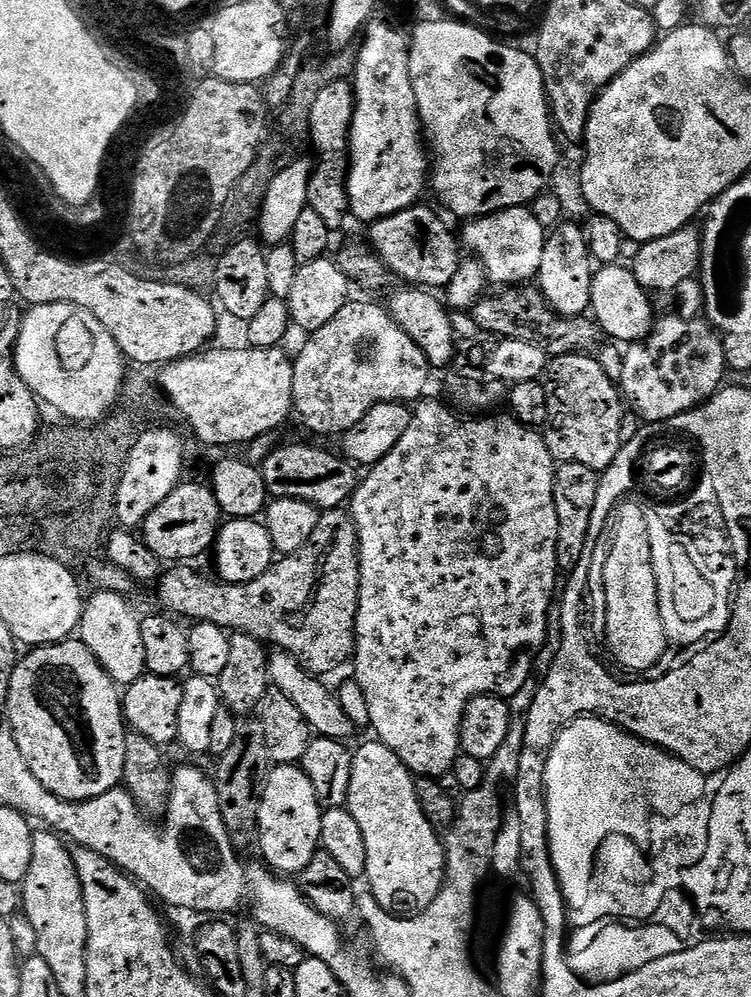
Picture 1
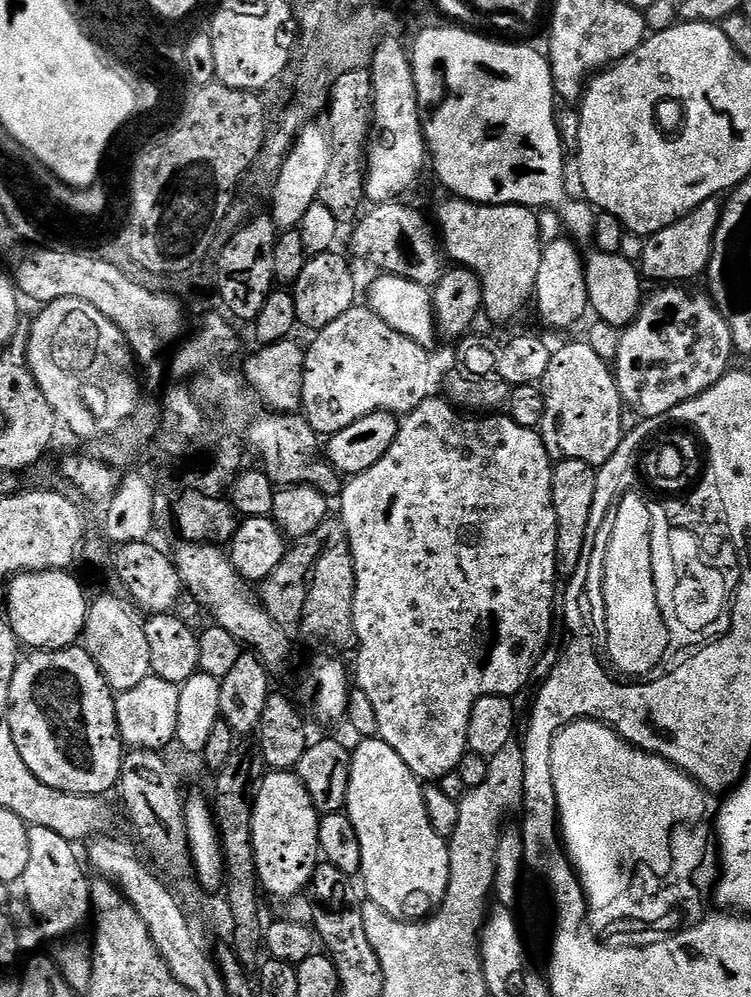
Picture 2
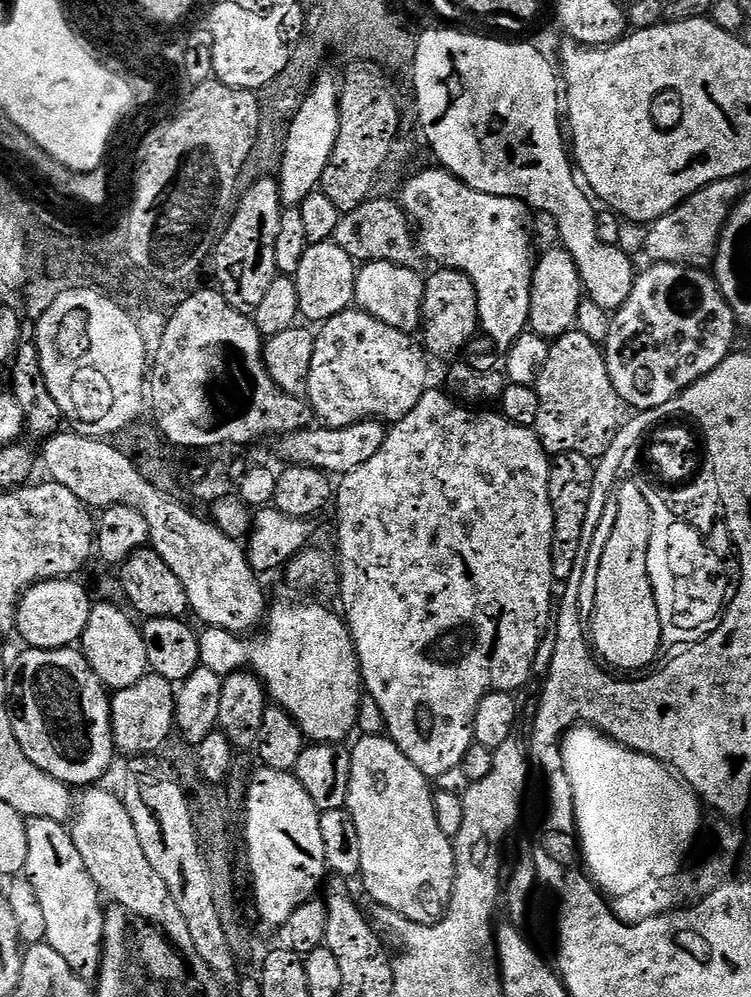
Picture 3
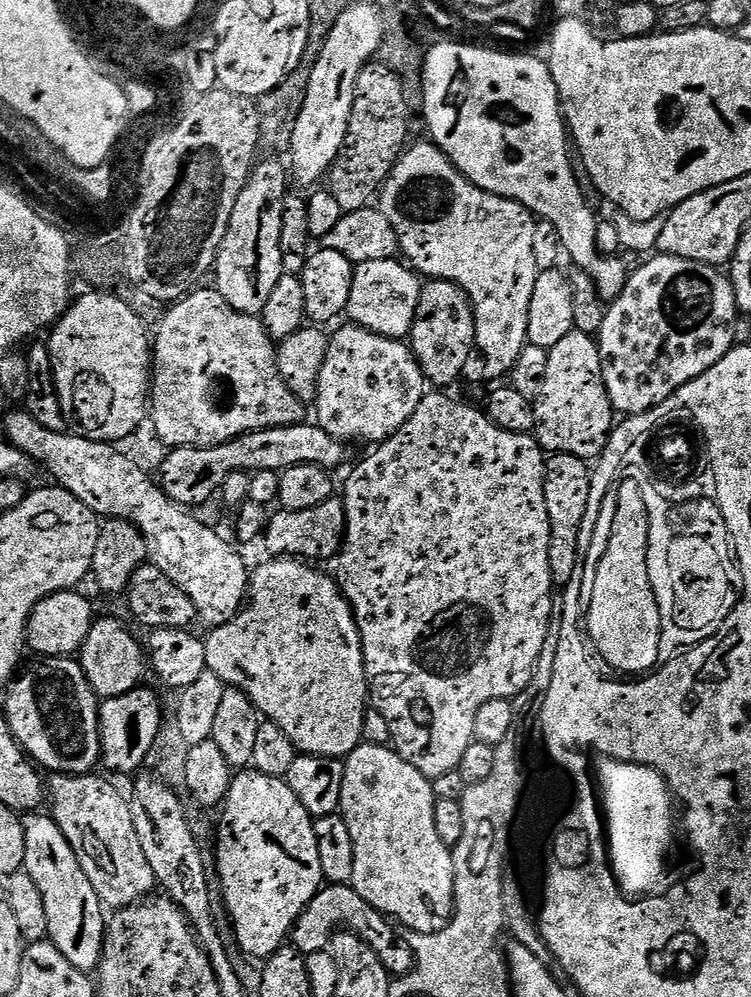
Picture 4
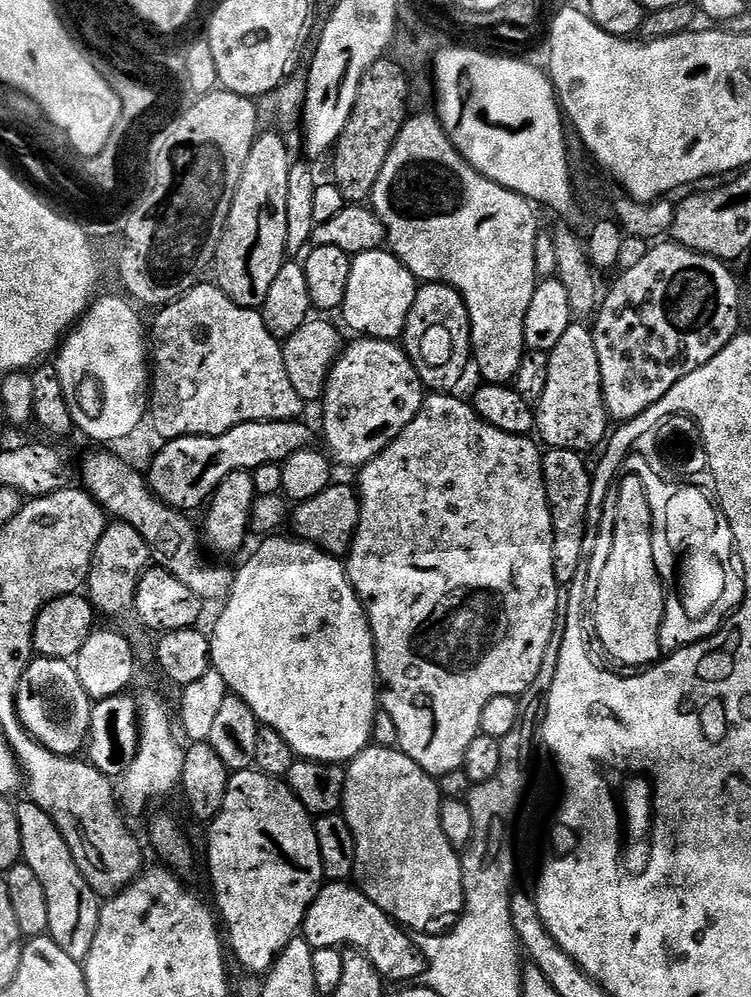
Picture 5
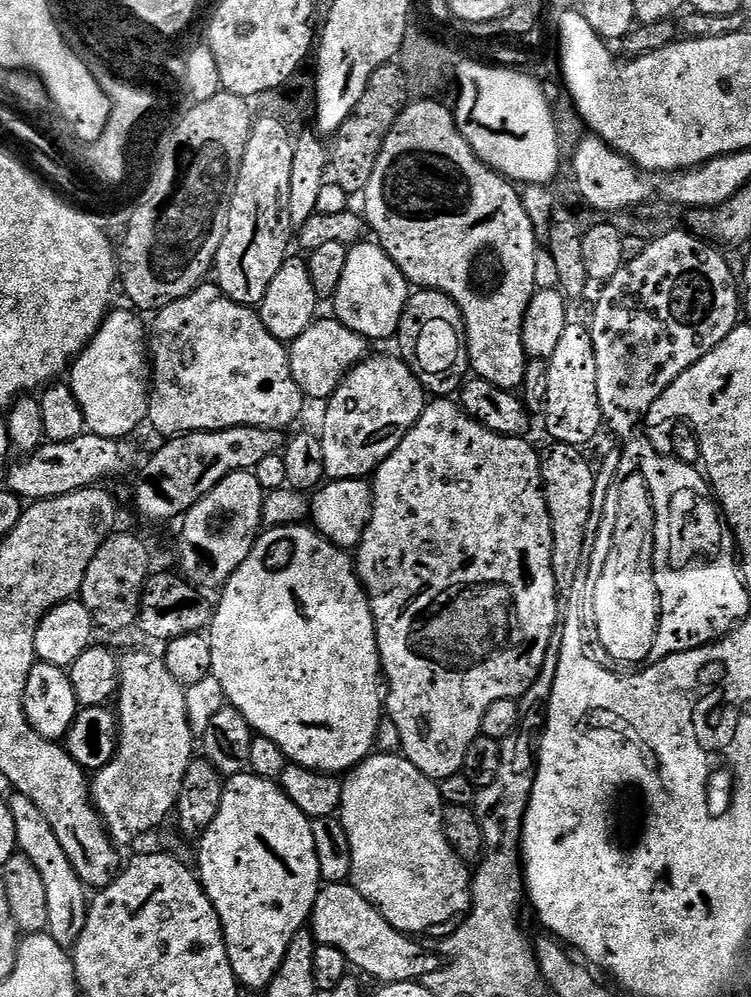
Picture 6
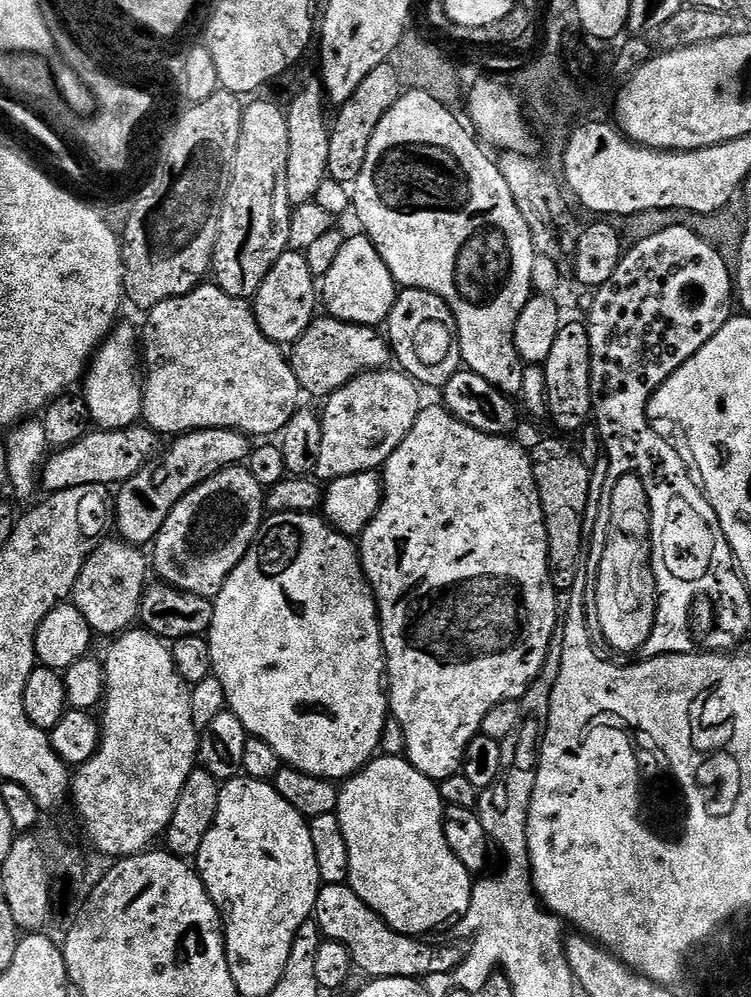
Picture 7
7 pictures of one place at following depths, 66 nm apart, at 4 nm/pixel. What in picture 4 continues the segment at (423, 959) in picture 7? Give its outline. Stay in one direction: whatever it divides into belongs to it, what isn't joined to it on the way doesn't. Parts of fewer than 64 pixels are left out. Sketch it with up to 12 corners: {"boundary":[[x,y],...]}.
{"boundary":[[346,884],[321,887],[296,920],[306,958],[356,932],[393,977],[416,967],[408,936]]}

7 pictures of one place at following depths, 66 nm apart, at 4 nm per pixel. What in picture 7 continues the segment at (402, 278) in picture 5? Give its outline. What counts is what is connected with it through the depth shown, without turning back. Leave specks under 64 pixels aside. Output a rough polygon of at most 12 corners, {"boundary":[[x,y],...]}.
{"boundary":[[345,239],[322,278],[334,320],[376,328],[398,295],[382,254]]}

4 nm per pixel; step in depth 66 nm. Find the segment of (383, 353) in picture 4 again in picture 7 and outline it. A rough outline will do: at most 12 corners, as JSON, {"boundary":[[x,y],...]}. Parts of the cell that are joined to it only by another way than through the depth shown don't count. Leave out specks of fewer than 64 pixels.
{"boundary":[[389,366],[327,397],[315,479],[374,472],[418,414]]}

